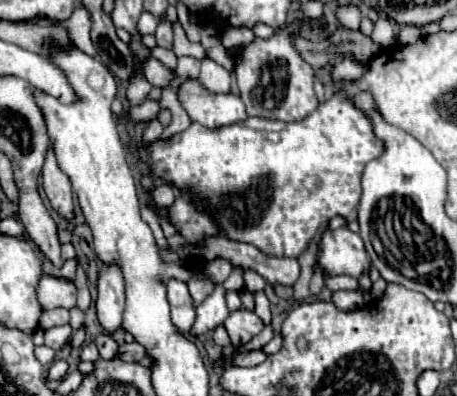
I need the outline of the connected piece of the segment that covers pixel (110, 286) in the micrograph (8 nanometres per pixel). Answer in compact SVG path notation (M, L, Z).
M102 267L98 279L98 299L96 299L98 321L104 333L114 335L122 329L124 311L124 277L118 267Z

